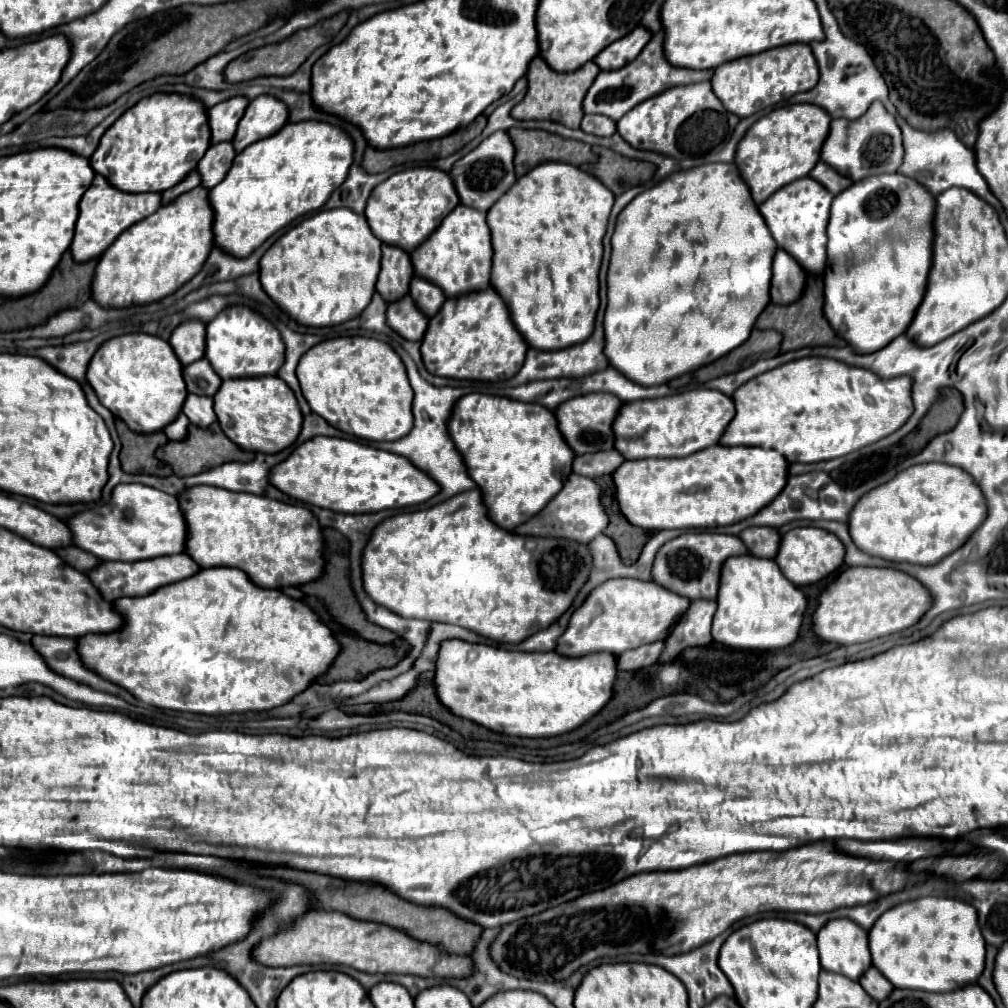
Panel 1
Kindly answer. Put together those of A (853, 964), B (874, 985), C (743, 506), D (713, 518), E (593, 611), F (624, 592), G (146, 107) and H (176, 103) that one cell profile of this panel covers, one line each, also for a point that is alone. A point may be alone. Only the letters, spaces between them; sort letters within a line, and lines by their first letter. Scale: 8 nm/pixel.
A
B
C D
E F
G H

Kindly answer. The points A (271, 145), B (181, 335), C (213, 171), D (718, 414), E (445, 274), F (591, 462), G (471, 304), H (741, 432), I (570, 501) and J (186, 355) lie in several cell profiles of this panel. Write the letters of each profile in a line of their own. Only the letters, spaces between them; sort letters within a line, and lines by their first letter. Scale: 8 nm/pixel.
A
B J
C
D
E
F
G
H
I

